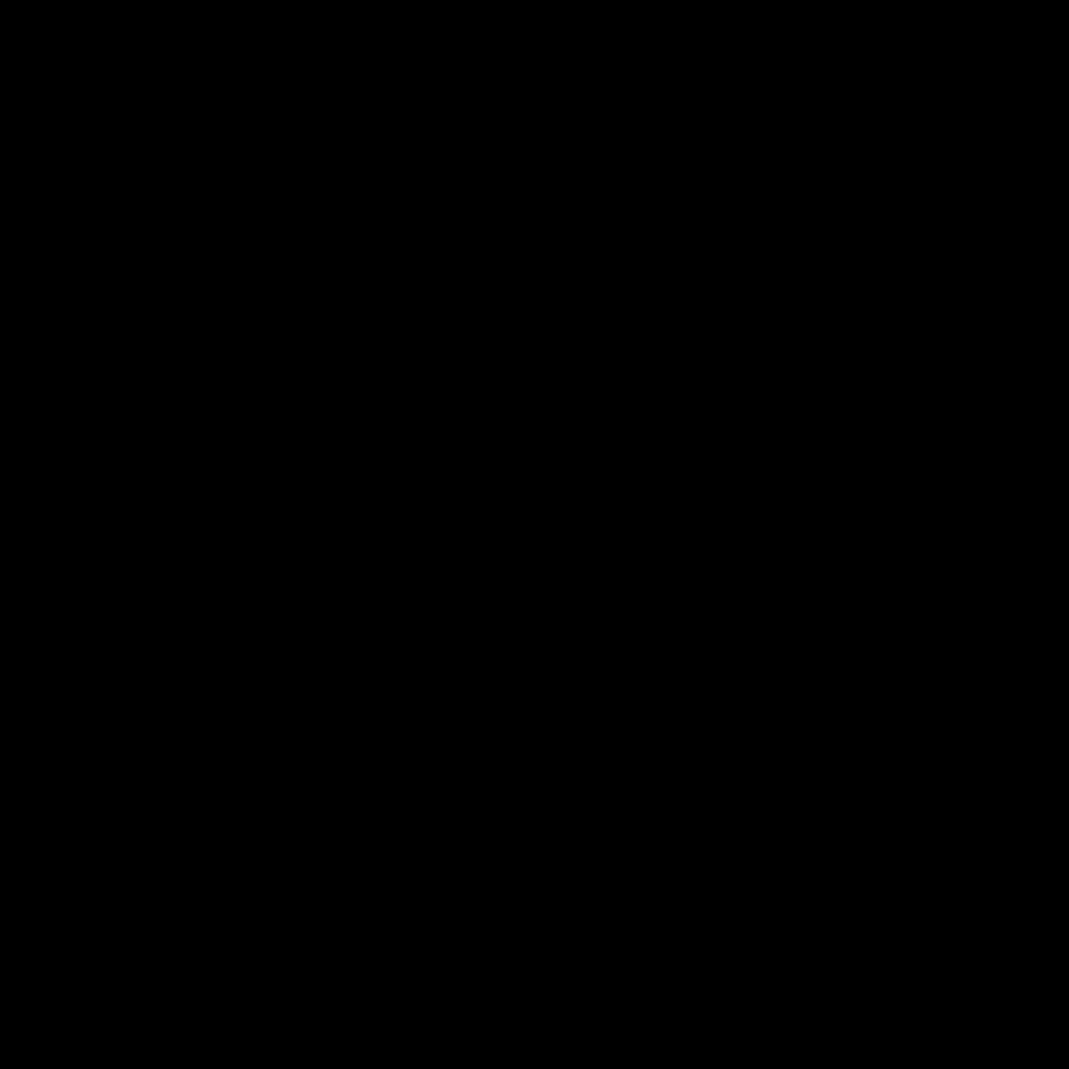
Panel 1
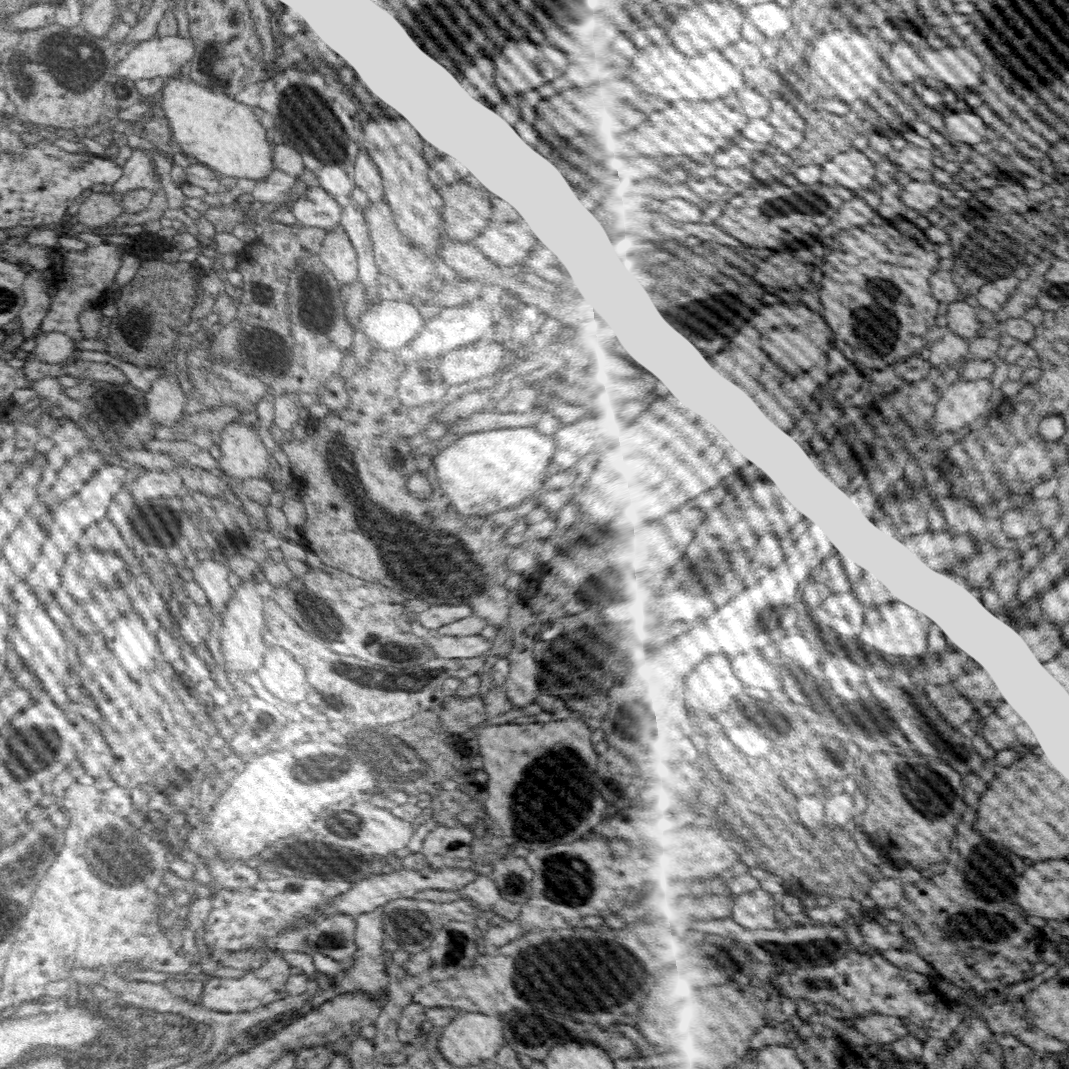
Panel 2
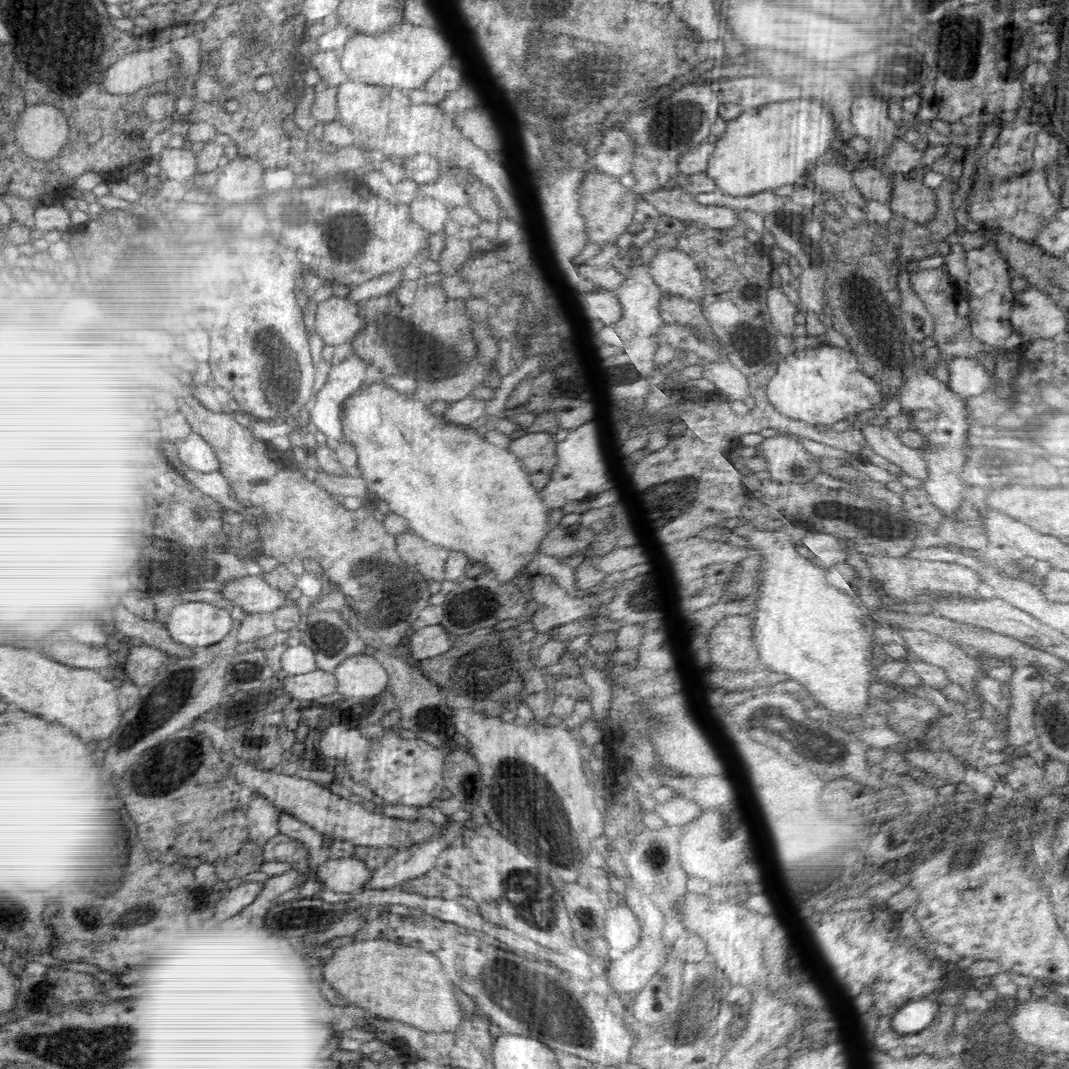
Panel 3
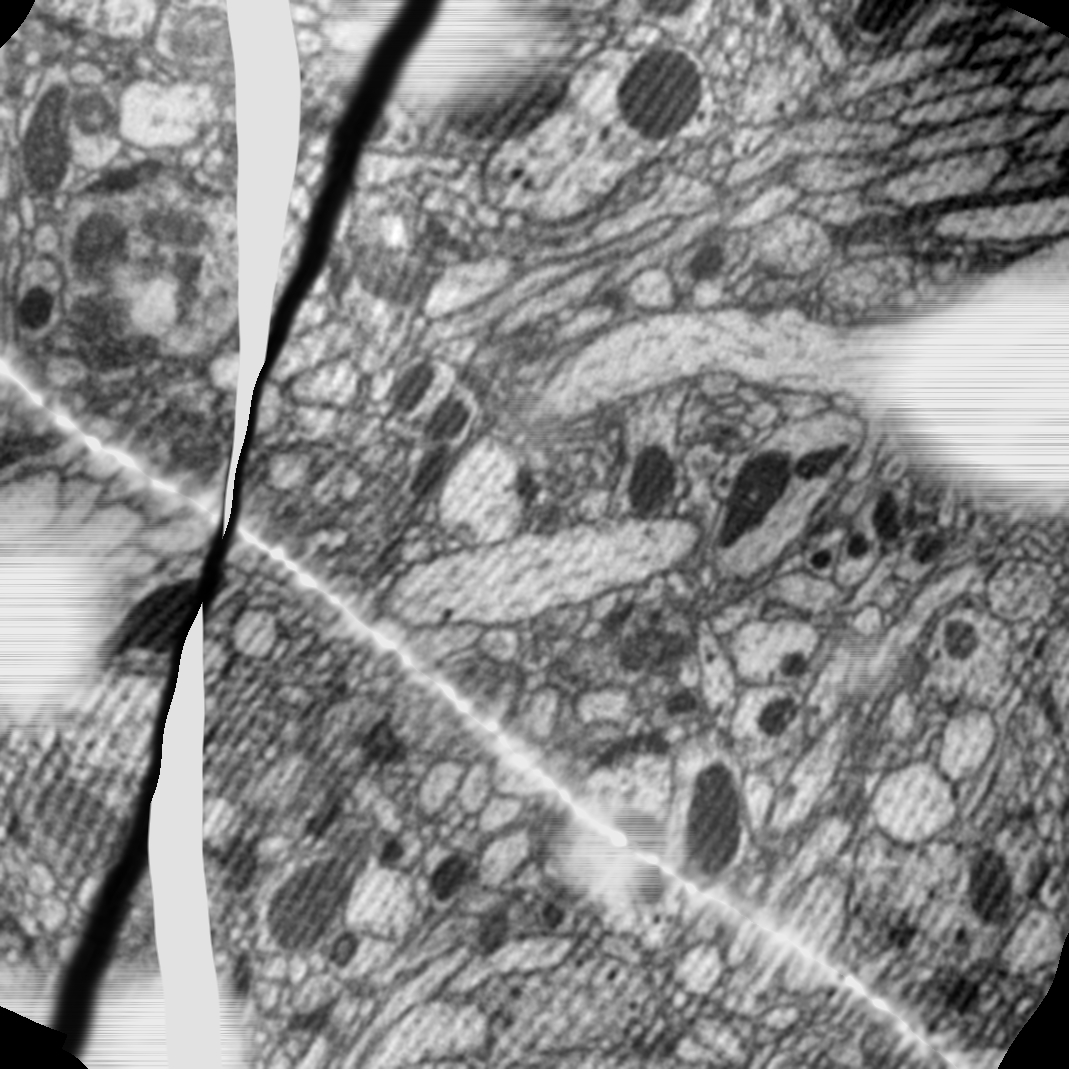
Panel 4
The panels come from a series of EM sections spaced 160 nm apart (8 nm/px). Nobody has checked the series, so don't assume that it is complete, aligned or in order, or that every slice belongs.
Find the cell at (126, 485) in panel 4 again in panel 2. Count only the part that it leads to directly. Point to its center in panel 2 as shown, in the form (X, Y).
(573, 114)

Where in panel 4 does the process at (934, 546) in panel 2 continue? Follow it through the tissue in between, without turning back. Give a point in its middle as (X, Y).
(438, 787)

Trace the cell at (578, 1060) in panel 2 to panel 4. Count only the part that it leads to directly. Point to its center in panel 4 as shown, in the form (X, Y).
(911, 803)

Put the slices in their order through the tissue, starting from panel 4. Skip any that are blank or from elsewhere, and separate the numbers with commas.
4, 3, 2

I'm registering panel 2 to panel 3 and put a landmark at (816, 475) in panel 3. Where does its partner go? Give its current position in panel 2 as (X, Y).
(218, 483)

